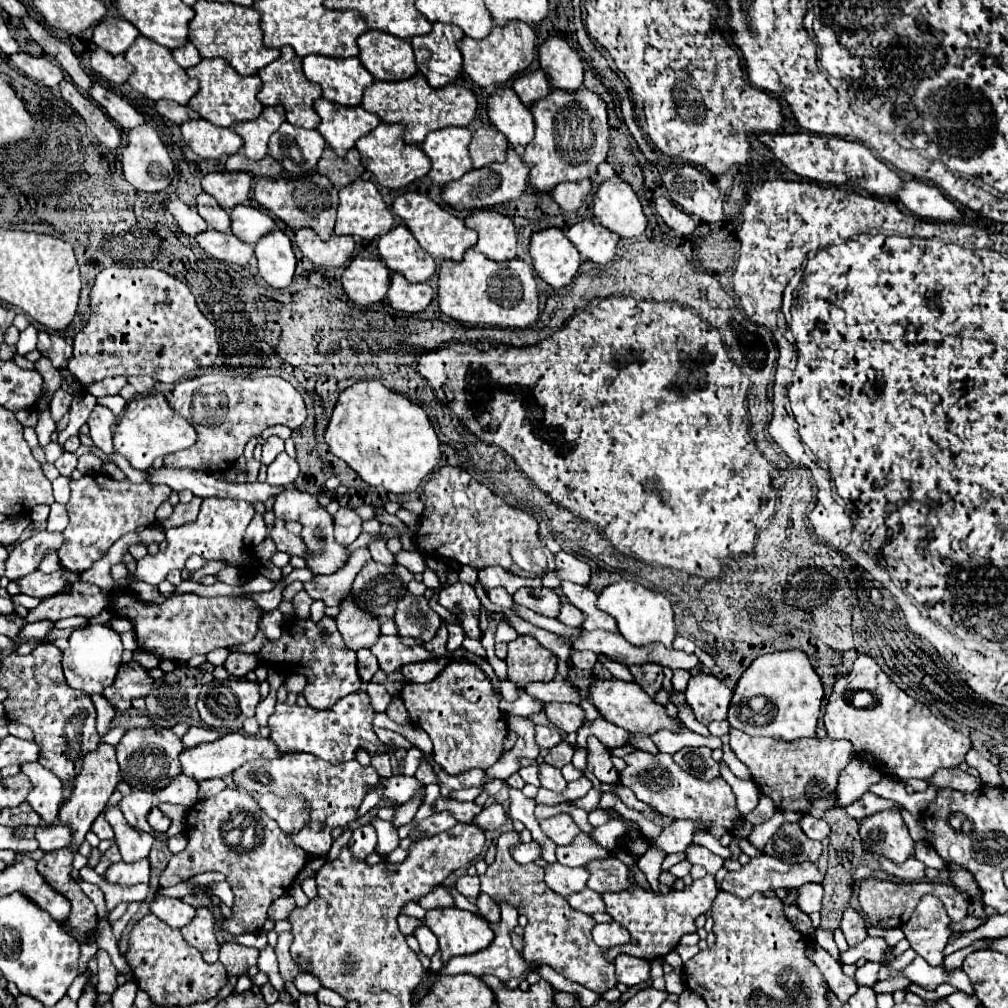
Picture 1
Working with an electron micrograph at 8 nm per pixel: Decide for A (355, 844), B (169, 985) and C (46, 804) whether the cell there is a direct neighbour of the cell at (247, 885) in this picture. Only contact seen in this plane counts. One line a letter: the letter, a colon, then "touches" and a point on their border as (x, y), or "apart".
A: apart
B: apart
C: apart

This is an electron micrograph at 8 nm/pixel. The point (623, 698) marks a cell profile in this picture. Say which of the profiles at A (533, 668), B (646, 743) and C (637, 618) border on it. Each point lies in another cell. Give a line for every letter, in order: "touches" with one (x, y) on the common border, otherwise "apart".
A: apart
B: touches (640, 733)
C: apart

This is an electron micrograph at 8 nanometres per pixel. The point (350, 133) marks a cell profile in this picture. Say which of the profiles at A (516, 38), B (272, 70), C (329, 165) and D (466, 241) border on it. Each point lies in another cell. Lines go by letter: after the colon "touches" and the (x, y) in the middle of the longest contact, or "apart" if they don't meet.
A: apart
B: touches (317, 112)
C: touches (337, 153)
D: apart

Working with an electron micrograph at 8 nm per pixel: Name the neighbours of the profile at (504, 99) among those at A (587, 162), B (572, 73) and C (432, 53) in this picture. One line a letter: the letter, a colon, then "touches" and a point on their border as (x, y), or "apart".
A: touches (534, 128)
B: apart
C: apart

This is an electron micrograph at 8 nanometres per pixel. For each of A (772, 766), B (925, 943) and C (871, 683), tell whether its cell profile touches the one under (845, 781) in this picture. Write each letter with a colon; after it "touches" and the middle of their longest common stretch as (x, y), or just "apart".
A: touches (837, 779)
B: apart
C: touches (869, 764)

